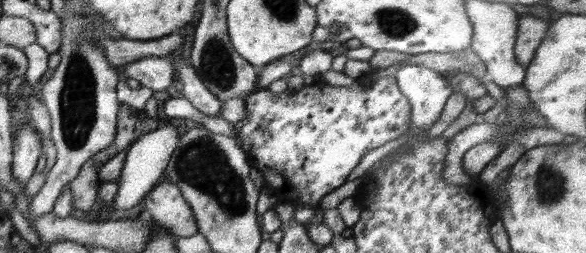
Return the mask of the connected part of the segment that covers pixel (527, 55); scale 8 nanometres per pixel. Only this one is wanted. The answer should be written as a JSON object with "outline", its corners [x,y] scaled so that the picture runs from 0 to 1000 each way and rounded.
{"outline":[[[887,63],[884,71],[884,115],[881,170],[877,182],[882,249],[901,261],[920,190],[933,107],[937,103],[935,71],[928,63]]]}

